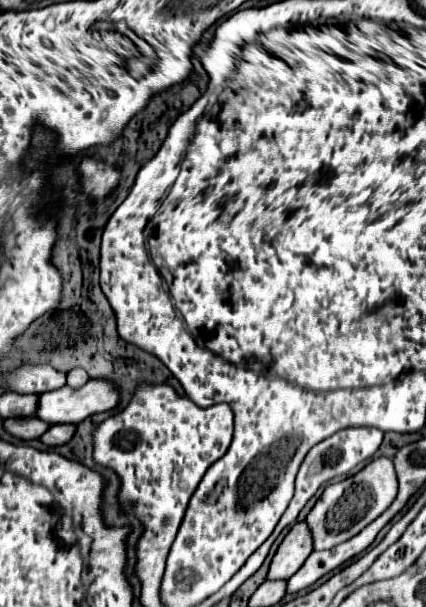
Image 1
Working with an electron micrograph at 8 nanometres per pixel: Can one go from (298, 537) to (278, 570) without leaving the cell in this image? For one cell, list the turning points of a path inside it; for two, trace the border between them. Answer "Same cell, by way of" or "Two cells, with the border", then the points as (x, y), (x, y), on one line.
Same cell, by way of (293, 555)

